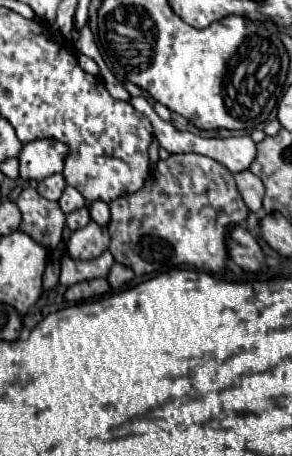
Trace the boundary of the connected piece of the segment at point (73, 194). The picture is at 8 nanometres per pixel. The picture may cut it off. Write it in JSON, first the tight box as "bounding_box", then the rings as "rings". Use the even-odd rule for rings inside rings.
{"bounding_box":[58,185,86,213],"rings":[[[68,185],[64,189],[64,193],[62,193],[62,197],[60,197],[58,203],[60,203],[60,207],[62,207],[64,213],[72,213],[72,211],[84,207],[86,205],[86,199],[84,199],[84,195],[76,187],[70,187]]]}

